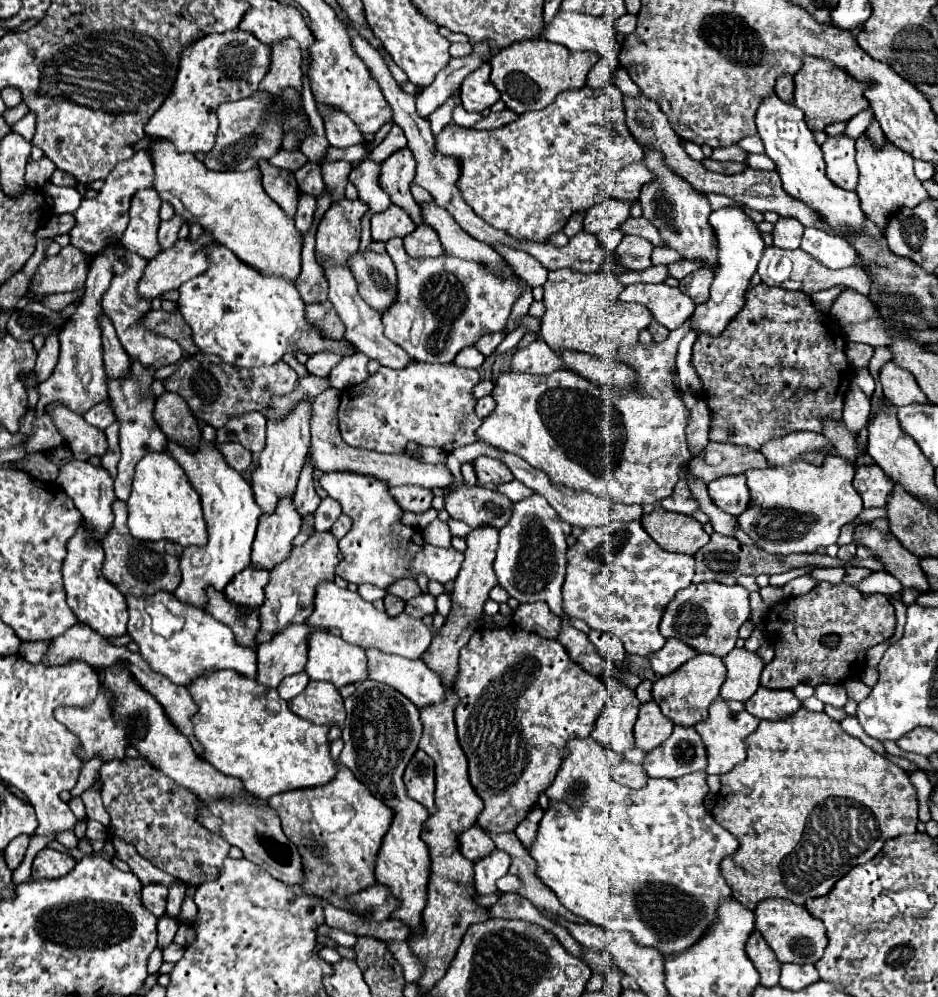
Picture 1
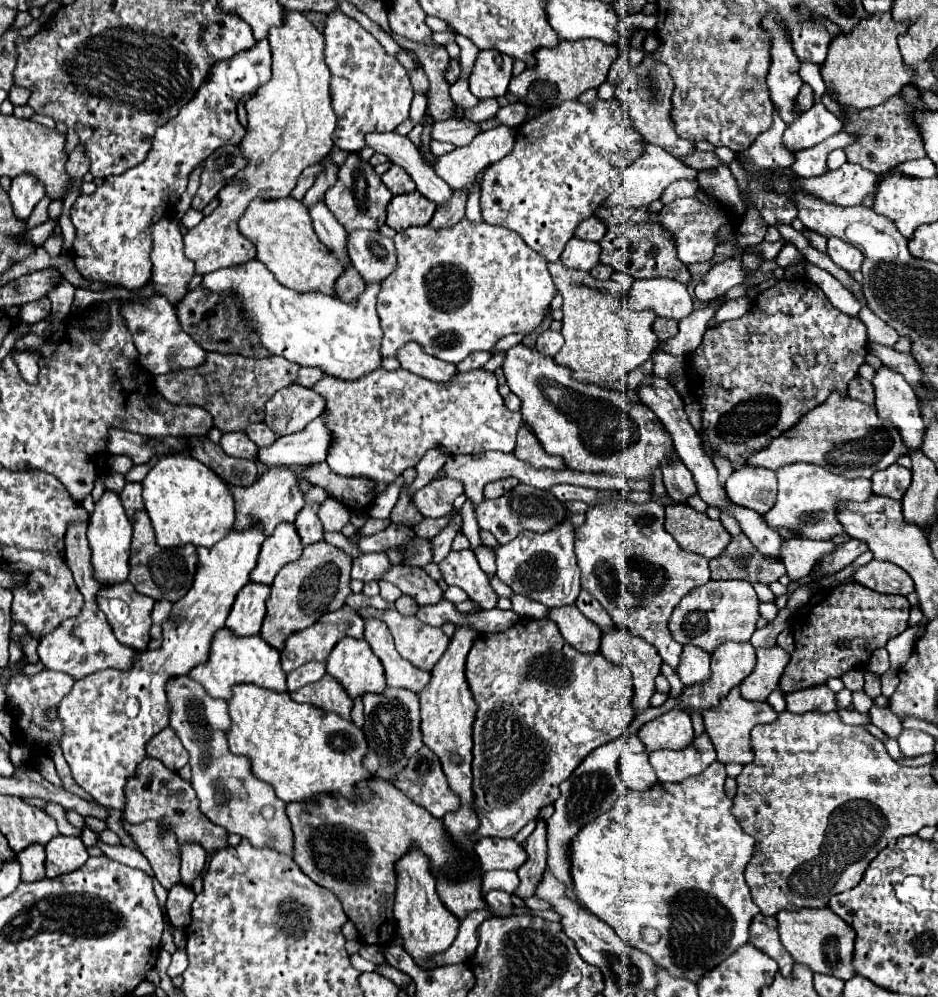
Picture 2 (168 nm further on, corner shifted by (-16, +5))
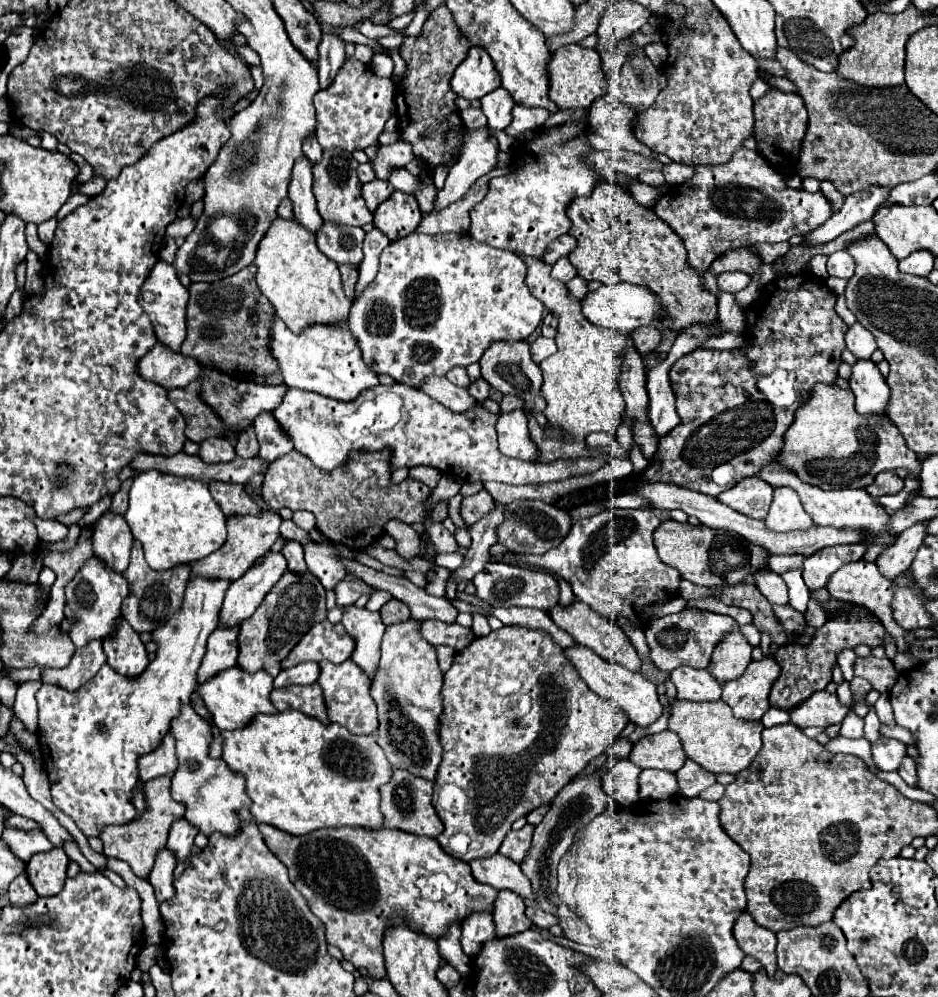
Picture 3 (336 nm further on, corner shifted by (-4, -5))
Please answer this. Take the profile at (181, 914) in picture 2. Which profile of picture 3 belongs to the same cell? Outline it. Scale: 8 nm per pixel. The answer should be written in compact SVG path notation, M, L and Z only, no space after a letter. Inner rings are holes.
M164 847L164 851L160 851L160 855L156 855L156 863L148 875L148 881L154 887L154 895L156 895L158 903L170 899L174 893L174 889L172 889L174 867L176 867L176 857L172 855L172 851L168 851L168 847Z

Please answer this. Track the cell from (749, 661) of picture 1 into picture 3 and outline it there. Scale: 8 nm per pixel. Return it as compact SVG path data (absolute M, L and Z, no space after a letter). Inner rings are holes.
M764 657L762 661L752 661L740 679L722 685L722 701L730 705L736 719L760 721L770 709L768 695L778 675L780 665L774 659Z

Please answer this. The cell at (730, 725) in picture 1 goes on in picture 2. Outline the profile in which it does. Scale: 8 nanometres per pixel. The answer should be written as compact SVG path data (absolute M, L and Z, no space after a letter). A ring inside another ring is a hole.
M734 687L728 693L728 697L724 697L720 701L720 705L716 709L704 711L702 717L704 717L704 729L706 729L706 733L710 735L714 747L716 747L718 759L722 763L740 763L740 765L746 765L746 763L750 763L754 759L752 747L750 747L750 731L752 731L752 727L776 721L778 713L768 703L744 699L740 695L740 689Z

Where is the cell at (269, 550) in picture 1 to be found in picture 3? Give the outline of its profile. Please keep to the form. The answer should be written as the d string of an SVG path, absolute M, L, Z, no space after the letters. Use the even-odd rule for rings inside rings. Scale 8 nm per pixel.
M266 553L264 561L258 567L250 567L246 571L244 577L240 577L238 581L234 581L224 597L224 607L220 609L220 623L222 627L238 627L244 619L252 617L252 613L256 611L256 607L262 603L262 599L266 597L266 593L272 589L272 585L284 575L286 571L286 559L282 553Z

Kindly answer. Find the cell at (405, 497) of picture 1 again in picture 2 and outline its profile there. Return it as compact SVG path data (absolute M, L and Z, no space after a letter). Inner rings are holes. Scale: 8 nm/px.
M434 479L414 493L414 505L424 517L444 517L452 511L452 503L464 493L460 481L454 479Z

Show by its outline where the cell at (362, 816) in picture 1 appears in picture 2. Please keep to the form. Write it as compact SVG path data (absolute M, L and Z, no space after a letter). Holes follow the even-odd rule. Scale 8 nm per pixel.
M366 779L356 785L356 801L338 793L322 793L316 805L288 805L286 811L294 831L294 861L314 883L330 889L342 901L344 913L368 945L384 947L396 935L392 915L394 863L412 845L420 845L430 857L434 875L436 869L452 873L462 857L448 839L440 819L434 819L424 807L408 801L400 789L382 779Z

